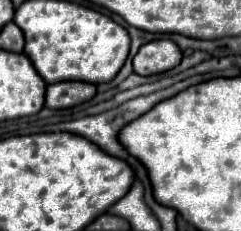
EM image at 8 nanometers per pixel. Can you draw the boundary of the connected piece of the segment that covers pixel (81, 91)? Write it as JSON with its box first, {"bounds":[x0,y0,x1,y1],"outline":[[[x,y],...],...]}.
{"bounds":[45,81,95,109],"outline":[[[61,81],[61,83],[47,85],[45,107],[49,107],[49,109],[67,109],[67,107],[75,107],[83,101],[89,101],[93,95],[95,95],[95,85],[93,83]]]}

